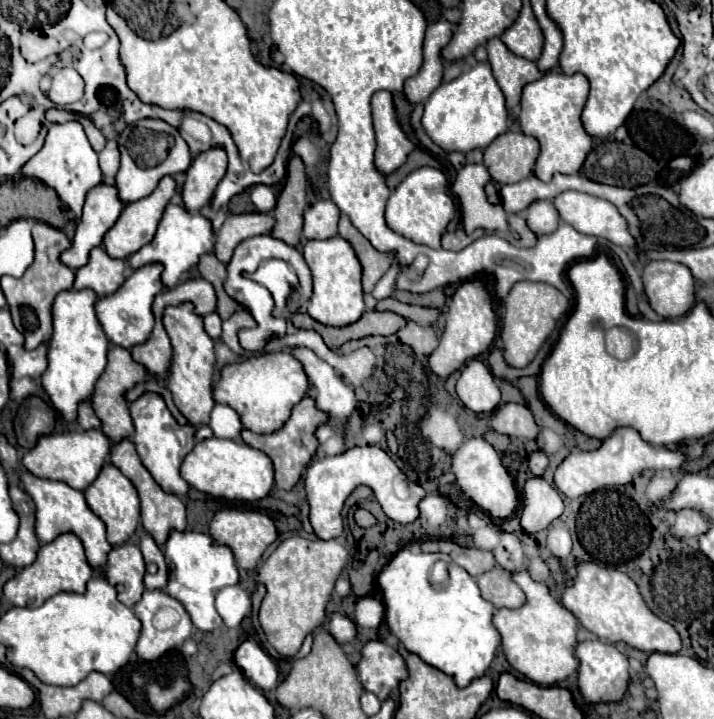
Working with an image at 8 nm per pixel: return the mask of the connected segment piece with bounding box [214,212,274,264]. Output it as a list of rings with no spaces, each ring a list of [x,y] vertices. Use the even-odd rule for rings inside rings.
[[[252,212],[252,214],[230,214],[222,228],[216,232],[216,244],[214,244],[214,254],[220,262],[228,264],[232,258],[234,248],[252,236],[268,234],[274,226],[274,216],[272,214],[262,214],[262,212]]]

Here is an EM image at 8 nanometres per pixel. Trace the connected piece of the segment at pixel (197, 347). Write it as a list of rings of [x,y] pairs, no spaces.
[[[192,304],[170,306],[164,312],[164,326],[170,336],[174,354],[172,354],[172,368],[166,380],[168,390],[172,392],[174,406],[182,412],[182,416],[192,426],[204,426],[210,422],[210,412],[214,406],[212,398],[212,374],[214,374],[214,342],[204,332],[202,318],[194,314]]]

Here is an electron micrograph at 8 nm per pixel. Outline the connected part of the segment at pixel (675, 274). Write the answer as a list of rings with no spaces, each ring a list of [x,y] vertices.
[[[652,260],[642,272],[644,292],[652,310],[664,318],[676,318],[694,304],[694,276],[678,262]]]

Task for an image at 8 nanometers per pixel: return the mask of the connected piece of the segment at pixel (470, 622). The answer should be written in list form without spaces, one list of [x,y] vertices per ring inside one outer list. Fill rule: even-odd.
[[[402,548],[380,572],[376,584],[382,594],[384,620],[406,650],[420,654],[424,662],[448,674],[460,688],[484,676],[500,644],[500,634],[492,624],[494,606],[484,602],[476,580],[464,568],[442,554]],[[436,560],[448,562],[448,580],[440,586],[430,582],[430,570]]]

